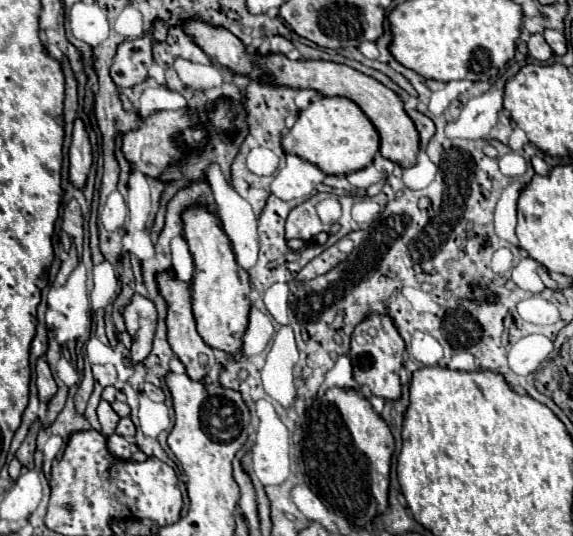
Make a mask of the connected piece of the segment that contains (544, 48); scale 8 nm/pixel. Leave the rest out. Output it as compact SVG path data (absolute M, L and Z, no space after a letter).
M531 35L531 39L527 41L527 49L529 49L529 55L537 61L547 61L553 57L553 51L551 47L545 43L543 35Z

